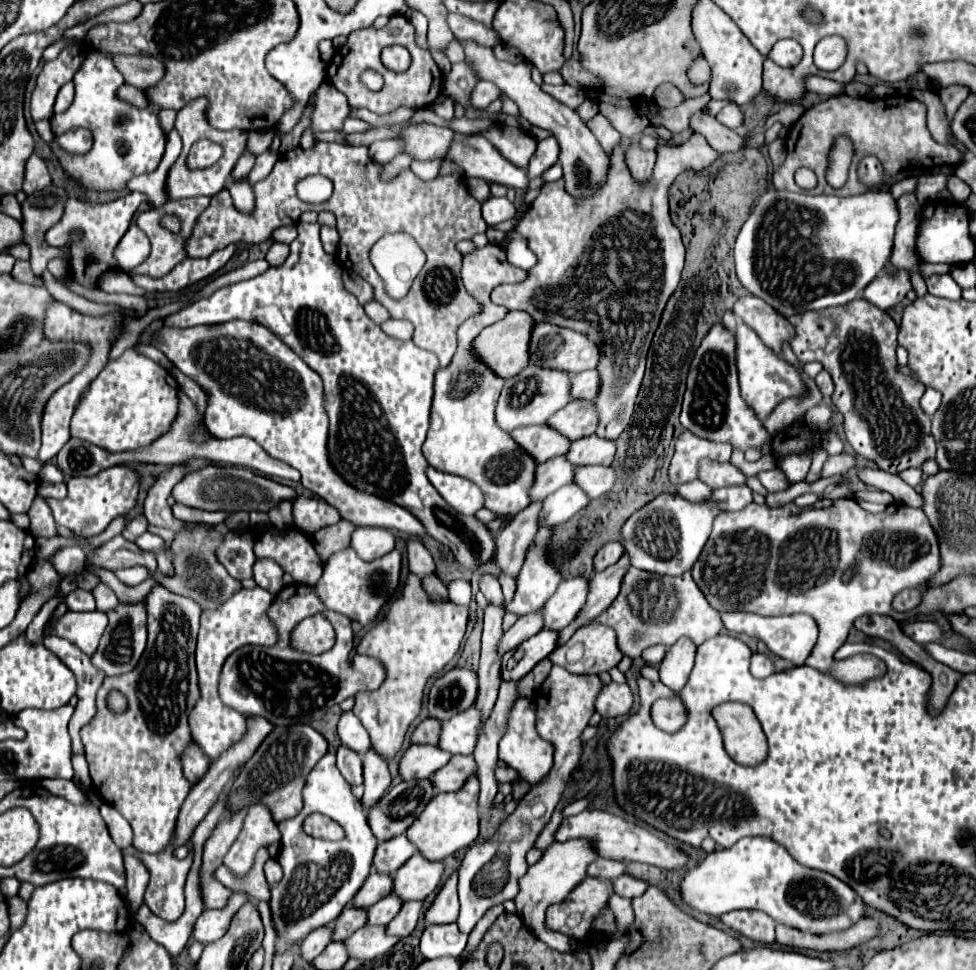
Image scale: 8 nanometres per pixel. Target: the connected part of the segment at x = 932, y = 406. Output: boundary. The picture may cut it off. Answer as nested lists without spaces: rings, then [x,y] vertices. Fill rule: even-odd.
[[[927,388],[925,394],[923,394],[923,398],[921,398],[921,408],[923,408],[929,416],[933,416],[939,406],[941,406],[941,392],[937,392],[937,390],[933,390],[933,388]]]

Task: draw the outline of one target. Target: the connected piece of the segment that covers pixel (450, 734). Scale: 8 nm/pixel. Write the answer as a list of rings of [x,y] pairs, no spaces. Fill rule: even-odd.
[[[473,706],[467,708],[465,712],[459,712],[451,720],[443,722],[439,740],[441,748],[451,754],[471,754],[477,744],[481,718],[483,718],[481,710]]]

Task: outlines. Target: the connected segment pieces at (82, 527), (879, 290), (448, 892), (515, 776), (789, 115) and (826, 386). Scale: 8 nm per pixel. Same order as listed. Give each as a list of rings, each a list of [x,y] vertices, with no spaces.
[[[111,466],[95,476],[89,478],[71,478],[69,480],[69,494],[65,500],[47,500],[53,510],[55,522],[59,526],[69,528],[77,536],[97,536],[101,534],[109,522],[125,512],[129,512],[137,502],[139,492],[139,474],[129,466]]]
[[[901,270],[901,274],[895,278],[889,274],[877,276],[877,280],[873,280],[873,284],[869,284],[869,288],[865,288],[861,298],[881,310],[891,310],[907,296],[909,290],[911,290],[909,272]]]
[[[453,874],[437,894],[431,908],[425,912],[427,924],[451,924],[459,914],[459,898],[457,898],[457,874]]]
[[[499,766],[495,770],[495,778],[497,778],[497,782],[515,782],[515,780],[519,780],[519,772],[509,766]]]
[[[787,105],[779,113],[768,118],[764,131],[767,131],[776,122],[780,122],[784,126],[792,126],[804,114],[804,109],[803,105]]]
[[[819,372],[817,376],[815,376],[815,382],[817,382],[817,386],[819,386],[819,390],[823,392],[823,396],[831,396],[833,394],[833,380],[831,380],[831,376],[829,376],[829,372]]]

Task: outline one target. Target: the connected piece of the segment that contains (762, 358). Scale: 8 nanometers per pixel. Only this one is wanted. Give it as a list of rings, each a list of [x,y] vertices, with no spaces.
[[[743,322],[737,324],[735,330],[735,342],[737,342],[737,370],[739,370],[739,384],[741,384],[741,396],[749,406],[757,412],[757,416],[763,420],[767,414],[773,412],[773,408],[791,396],[803,396],[805,386],[801,380],[799,370],[789,366],[783,358],[773,354],[761,338],[755,334],[755,330],[747,328]]]

